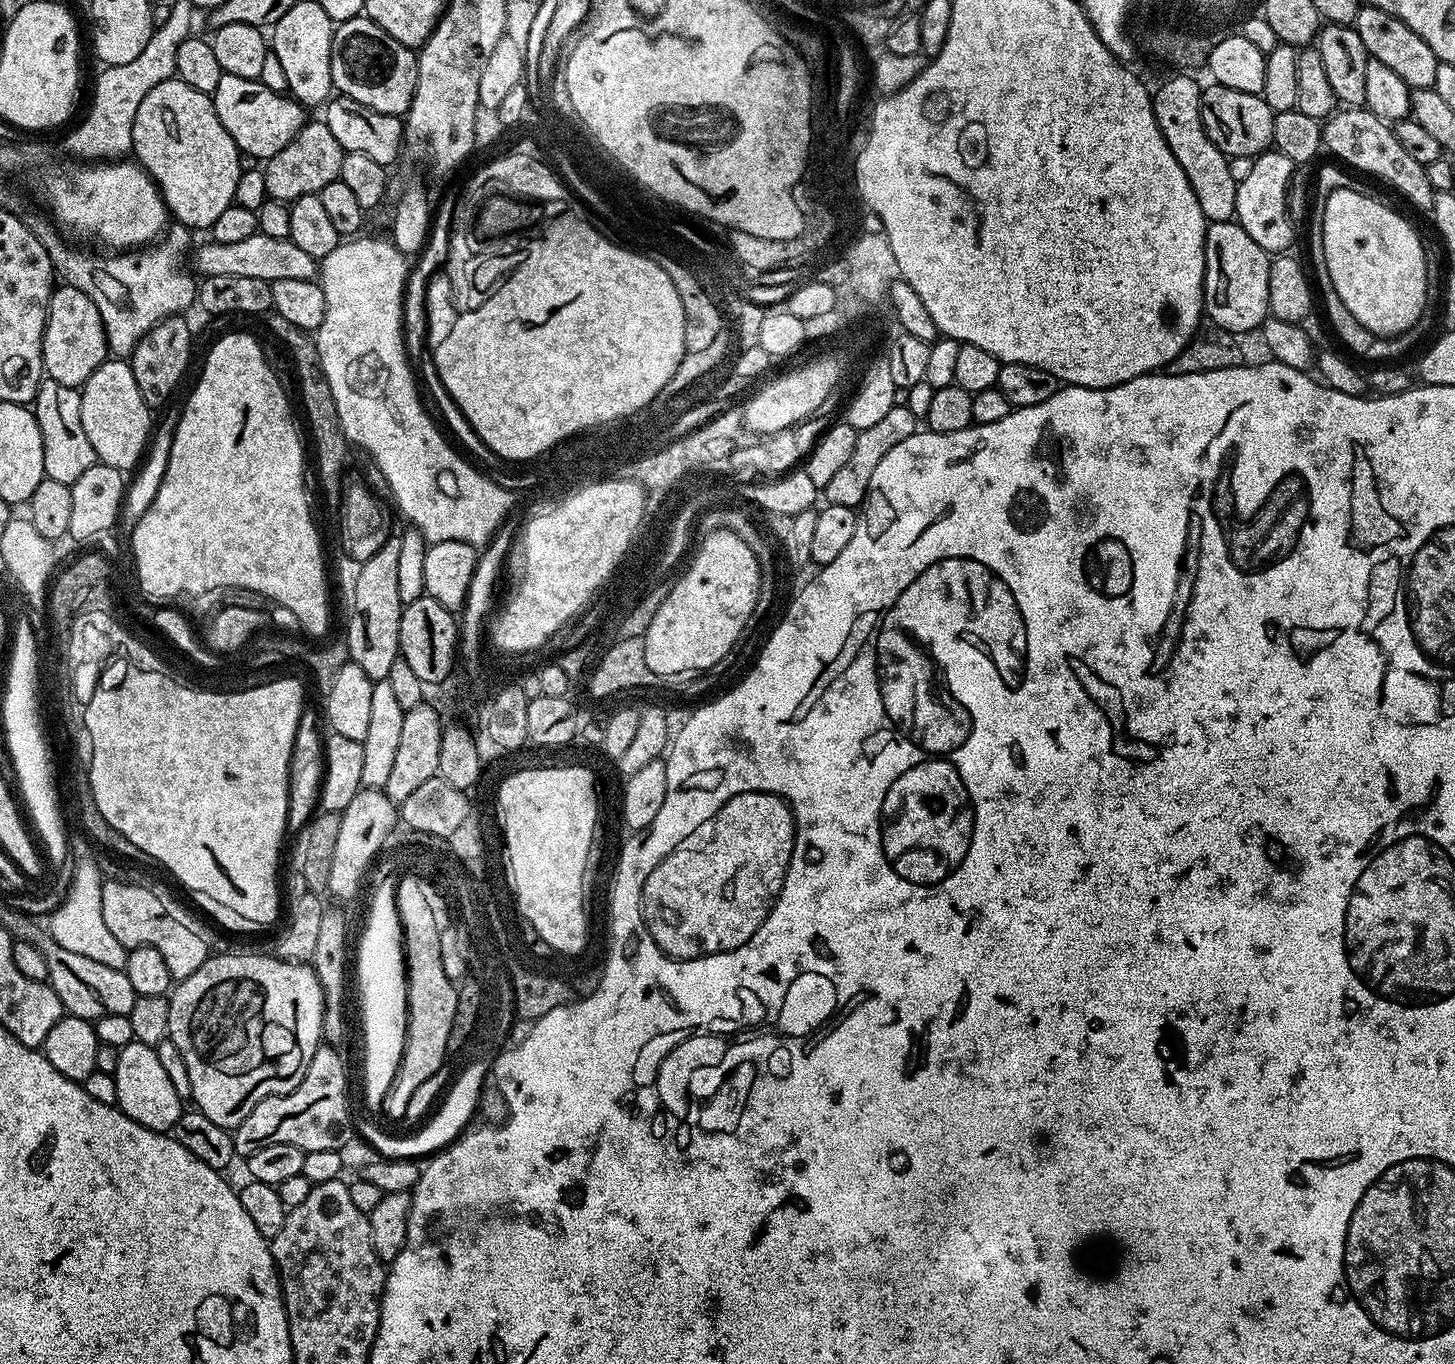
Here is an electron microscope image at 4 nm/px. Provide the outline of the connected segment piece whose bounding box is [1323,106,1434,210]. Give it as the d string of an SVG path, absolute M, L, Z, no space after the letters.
M1344 106L1332 113L1324 125L1324 148L1337 156L1341 165L1357 168L1368 176L1377 176L1396 192L1401 192L1416 208L1431 209L1433 190L1430 178L1426 178L1426 167L1414 162L1410 154L1398 143L1389 121L1380 120L1364 106Z

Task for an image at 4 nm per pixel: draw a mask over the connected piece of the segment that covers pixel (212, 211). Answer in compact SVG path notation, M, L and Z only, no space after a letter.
M173 78L154 86L154 90L150 90L146 98L142 98L138 114L134 114L131 155L160 189L171 219L175 223L185 224L189 230L211 229L222 210L234 203L241 174L238 168L240 152L234 138L230 138L226 126L222 126L218 118L213 97L209 93L194 90L194 86L186 86L186 82L181 80Z

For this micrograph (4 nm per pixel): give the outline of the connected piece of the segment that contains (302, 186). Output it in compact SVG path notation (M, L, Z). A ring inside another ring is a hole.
M323 122L305 123L298 134L278 154L274 154L263 165L262 171L266 178L266 190L273 200L291 202L303 196L314 196L319 194L330 182L340 179L342 170L342 158L344 148L330 134L330 130Z

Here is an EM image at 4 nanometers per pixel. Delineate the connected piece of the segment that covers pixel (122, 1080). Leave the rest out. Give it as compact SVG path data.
M133 1042L120 1049L115 1073L118 1086L118 1107L134 1122L155 1132L171 1133L182 1111L182 1101L166 1075L162 1062L158 1062L155 1047Z

